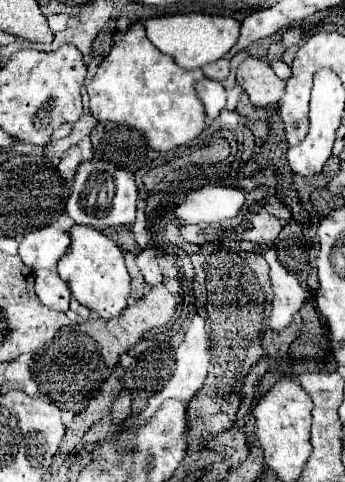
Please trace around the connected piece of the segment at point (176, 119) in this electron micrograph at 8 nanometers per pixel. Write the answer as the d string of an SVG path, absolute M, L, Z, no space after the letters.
M136 21L112 45L94 79L86 85L90 115L100 123L134 127L143 133L153 150L170 151L198 139L208 127L204 105L194 89L200 79L204 79L200 69L182 69L168 55L162 55L146 37L142 21Z

